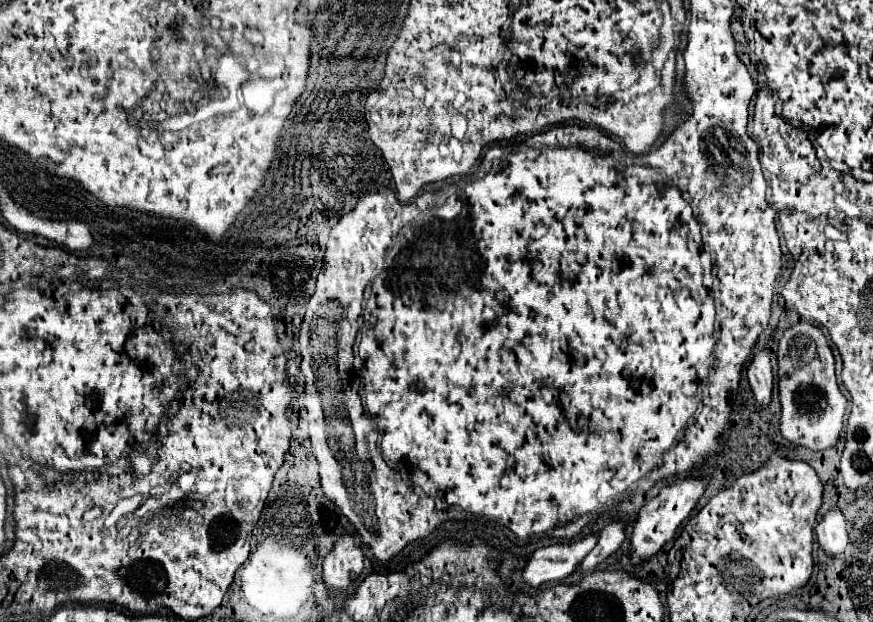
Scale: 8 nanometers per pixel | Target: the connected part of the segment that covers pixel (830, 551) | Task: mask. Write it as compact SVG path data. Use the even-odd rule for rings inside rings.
M840 508L830 510L822 518L822 522L816 526L816 536L818 536L820 548L828 556L838 556L844 552L844 548L848 544L848 534L846 534L846 520L844 520Z

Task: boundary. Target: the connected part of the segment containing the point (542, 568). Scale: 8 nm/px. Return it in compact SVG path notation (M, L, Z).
M590 534L578 542L572 544L554 544L546 548L538 548L524 570L520 572L520 578L524 584L538 588L546 582L562 582L566 580L574 568L582 562L582 558L594 548L596 534Z

